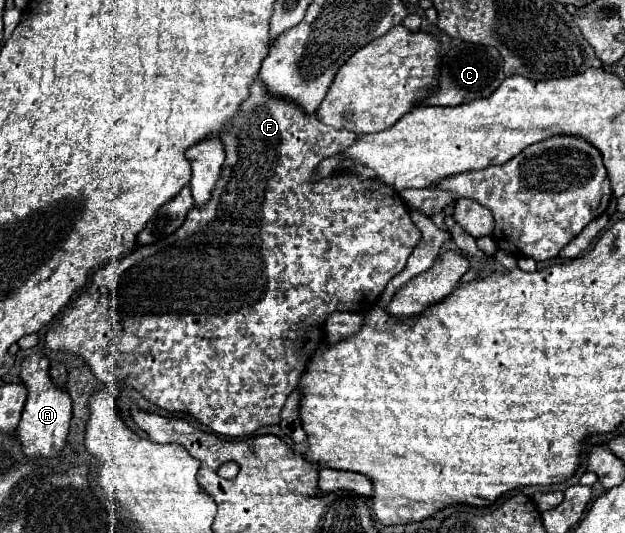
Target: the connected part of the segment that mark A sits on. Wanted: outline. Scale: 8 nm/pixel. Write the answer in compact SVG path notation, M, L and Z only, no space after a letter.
M29 355L21 363L19 379L27 387L27 403L23 407L17 435L23 441L23 451L27 457L57 457L65 445L71 421L71 397L61 387L53 387L49 379L49 359L45 355Z

